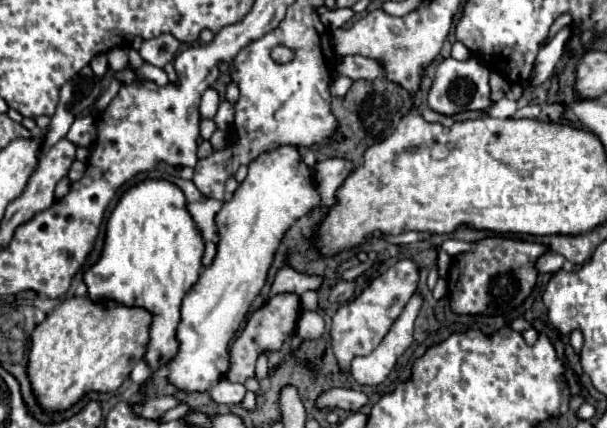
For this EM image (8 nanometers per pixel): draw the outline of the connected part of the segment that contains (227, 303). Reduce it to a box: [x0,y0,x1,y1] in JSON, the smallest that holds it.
[168,147,320,391]

